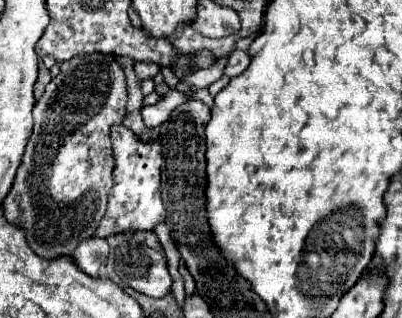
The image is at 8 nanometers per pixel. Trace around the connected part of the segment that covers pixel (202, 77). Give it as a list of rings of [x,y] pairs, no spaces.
[[[223,56],[223,58],[215,60],[215,64],[211,64],[209,68],[197,70],[195,74],[187,76],[187,78],[189,78],[189,84],[194,89],[201,89],[205,88],[205,86],[209,86],[211,82],[215,82],[219,76],[223,76],[223,68],[227,66],[227,58],[229,58],[229,56]]]

